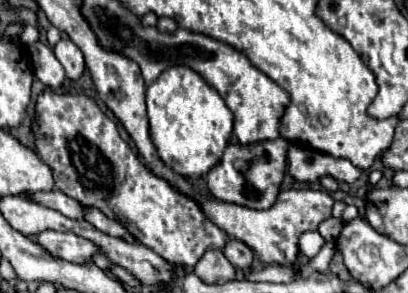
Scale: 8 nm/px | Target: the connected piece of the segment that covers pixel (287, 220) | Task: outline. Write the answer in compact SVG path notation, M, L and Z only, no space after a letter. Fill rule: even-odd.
M287 189L279 193L277 203L267 211L255 211L249 207L239 207L233 203L223 203L217 199L201 201L203 211L207 217L221 227L227 235L233 235L235 239L247 243L263 263L279 263L279 265L295 265L295 259L299 255L297 239L303 231L317 229L317 225L331 217L333 199L325 191L315 189Z

